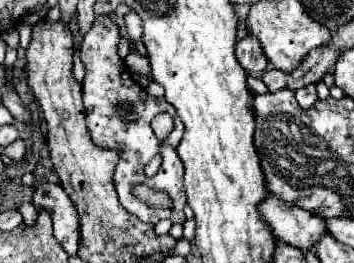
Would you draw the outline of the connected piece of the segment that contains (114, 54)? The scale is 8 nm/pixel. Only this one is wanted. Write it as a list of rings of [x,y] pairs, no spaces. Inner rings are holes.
[[[96,17],[90,31],[84,35],[80,59],[86,67],[86,77],[82,81],[82,89],[84,89],[88,133],[90,133],[96,147],[114,149],[120,153],[118,163],[116,163],[116,171],[114,171],[114,187],[116,187],[118,199],[126,211],[130,211],[132,215],[138,215],[138,211],[152,211],[130,193],[130,185],[144,183],[154,189],[166,191],[170,195],[174,205],[172,205],[172,209],[164,209],[164,219],[170,219],[172,223],[184,223],[184,219],[186,219],[184,211],[182,211],[186,205],[186,193],[184,193],[184,185],[182,185],[184,165],[176,153],[176,145],[182,139],[184,125],[176,117],[176,109],[166,99],[150,97],[136,81],[132,81],[124,61],[118,57],[118,49],[116,49],[118,39],[120,39],[118,25],[110,17]],[[160,111],[166,111],[174,117],[174,131],[170,133],[170,137],[164,143],[160,143],[156,139],[156,135],[150,127],[154,115],[158,115]],[[156,153],[162,155],[164,163],[160,167],[160,173],[156,173],[154,177],[148,179],[144,175],[144,167],[146,167],[148,159],[152,159]]]

